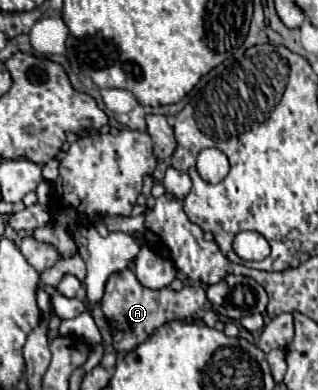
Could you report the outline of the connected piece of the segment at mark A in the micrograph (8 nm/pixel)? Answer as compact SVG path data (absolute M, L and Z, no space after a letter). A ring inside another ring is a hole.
M123 269L119 273L113 273L107 281L105 295L101 301L101 311L109 323L109 329L113 331L113 347L117 353L129 353L139 343L143 343L157 327L171 319L193 319L201 321L201 317L211 309L207 293L203 287L191 287L185 285L181 291L173 291L171 287L165 289L147 289L143 287L135 273L131 269ZM125 333L125 335L123 335ZM125 337L125 339L121 339Z

